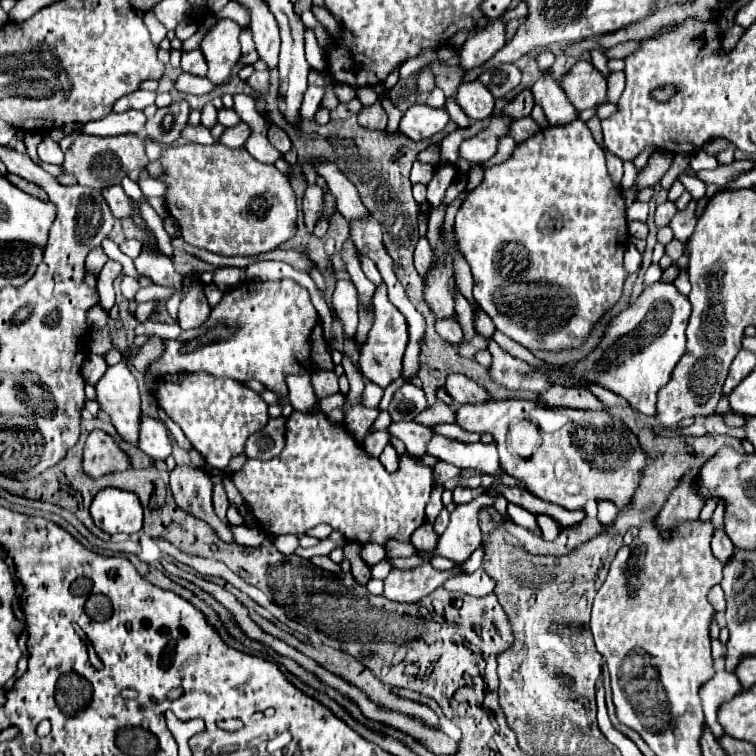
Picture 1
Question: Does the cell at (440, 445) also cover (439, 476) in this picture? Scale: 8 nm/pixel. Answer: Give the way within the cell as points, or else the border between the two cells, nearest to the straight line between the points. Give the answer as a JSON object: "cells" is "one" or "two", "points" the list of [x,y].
{"cells":"two","points":[[439,461],[447,462],[448,464],[452,464],[462,469]]}

